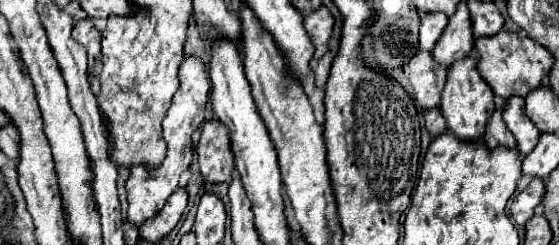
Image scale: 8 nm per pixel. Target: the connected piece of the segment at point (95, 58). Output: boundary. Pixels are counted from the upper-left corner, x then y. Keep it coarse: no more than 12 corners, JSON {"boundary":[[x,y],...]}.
{"boundary":[[91,18],[73,26],[73,38],[89,52],[89,72],[101,72],[101,32]]}

